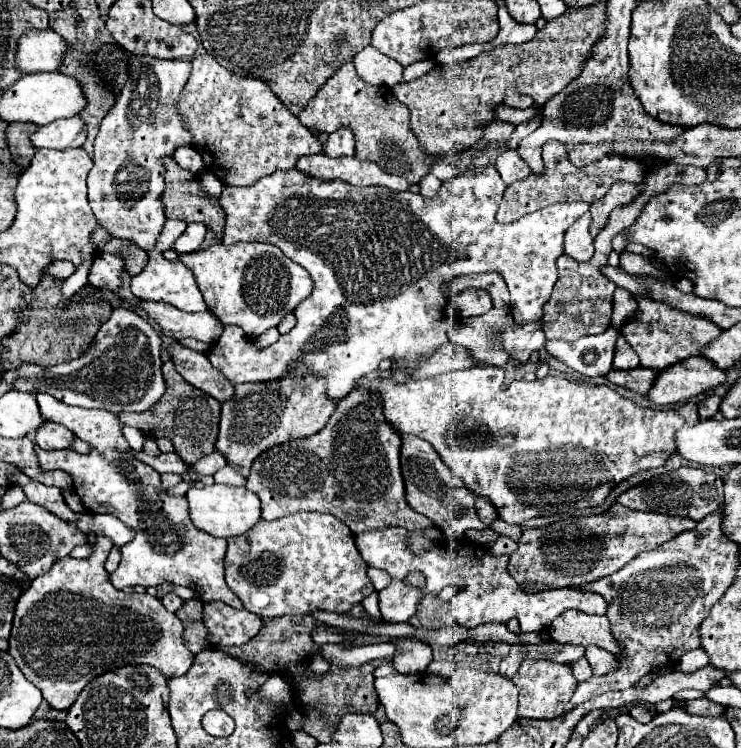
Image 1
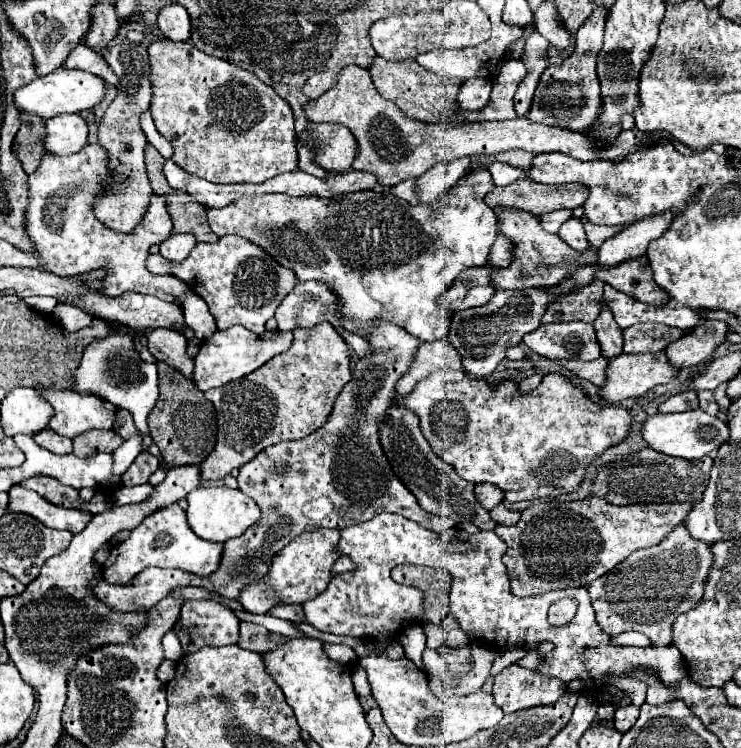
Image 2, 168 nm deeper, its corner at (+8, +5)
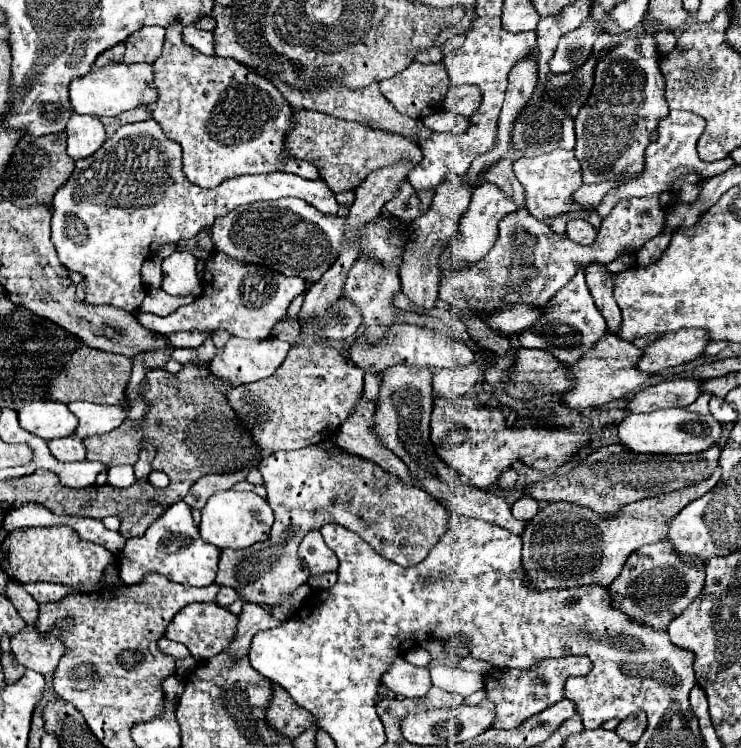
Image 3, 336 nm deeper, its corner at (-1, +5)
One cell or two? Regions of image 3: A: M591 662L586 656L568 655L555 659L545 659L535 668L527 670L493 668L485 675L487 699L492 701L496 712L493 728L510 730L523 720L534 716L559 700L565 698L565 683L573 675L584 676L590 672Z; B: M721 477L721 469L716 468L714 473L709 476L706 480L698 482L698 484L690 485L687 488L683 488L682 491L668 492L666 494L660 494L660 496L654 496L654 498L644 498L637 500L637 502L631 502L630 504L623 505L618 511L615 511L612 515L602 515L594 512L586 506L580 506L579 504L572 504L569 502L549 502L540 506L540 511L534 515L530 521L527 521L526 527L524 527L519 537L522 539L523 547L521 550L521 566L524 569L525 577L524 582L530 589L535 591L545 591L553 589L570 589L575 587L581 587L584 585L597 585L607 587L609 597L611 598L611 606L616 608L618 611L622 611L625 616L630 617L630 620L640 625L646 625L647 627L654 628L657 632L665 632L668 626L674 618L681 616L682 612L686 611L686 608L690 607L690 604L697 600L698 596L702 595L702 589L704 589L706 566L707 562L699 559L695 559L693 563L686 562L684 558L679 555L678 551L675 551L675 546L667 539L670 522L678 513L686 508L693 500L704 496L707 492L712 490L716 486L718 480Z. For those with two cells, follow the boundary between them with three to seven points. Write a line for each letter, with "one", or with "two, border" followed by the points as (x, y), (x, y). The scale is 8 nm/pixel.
A: one
B: two, border (667, 539), (641, 545), (627, 558), (619, 574), (607, 587)

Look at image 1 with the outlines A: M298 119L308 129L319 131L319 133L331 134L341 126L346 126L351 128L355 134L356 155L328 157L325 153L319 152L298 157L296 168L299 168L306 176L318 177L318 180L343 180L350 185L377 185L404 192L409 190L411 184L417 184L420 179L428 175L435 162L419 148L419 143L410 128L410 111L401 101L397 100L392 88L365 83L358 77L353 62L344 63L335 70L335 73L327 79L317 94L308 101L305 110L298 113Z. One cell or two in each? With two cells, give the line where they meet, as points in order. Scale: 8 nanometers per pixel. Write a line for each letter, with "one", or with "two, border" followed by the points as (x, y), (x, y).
A: two, border (355, 155), (361, 159), (375, 161), (387, 172), (404, 176), (410, 184)

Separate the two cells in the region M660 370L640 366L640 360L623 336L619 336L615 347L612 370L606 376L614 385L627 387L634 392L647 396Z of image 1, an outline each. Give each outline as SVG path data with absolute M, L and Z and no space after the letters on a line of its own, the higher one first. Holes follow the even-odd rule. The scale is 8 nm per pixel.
M619 336L615 347L612 370L626 371L637 369L640 366L640 360L633 348L629 346L623 336Z
M639 366L637 369L626 371L611 370L606 379L614 385L627 387L634 392L647 396L653 388L654 381L657 381L658 374L660 374L660 370Z

